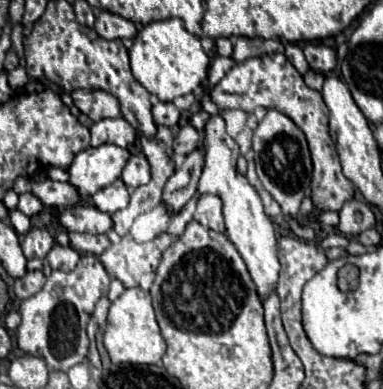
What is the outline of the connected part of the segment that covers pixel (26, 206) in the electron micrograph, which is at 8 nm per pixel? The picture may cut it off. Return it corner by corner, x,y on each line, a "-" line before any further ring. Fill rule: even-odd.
31,193
19,195
19,205
17,205
17,209
23,211
27,217
33,217
35,213
39,213
41,207
43,207
43,205
41,205
41,201
39,201
35,195
31,195

